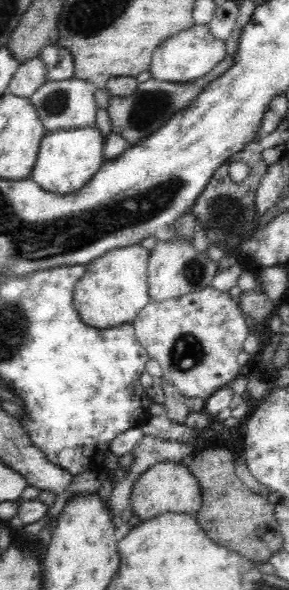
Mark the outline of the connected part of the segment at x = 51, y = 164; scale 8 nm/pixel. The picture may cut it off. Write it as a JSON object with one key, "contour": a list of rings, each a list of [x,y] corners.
{"contour":[[[92,125],[92,127],[54,129],[52,132],[46,132],[44,138],[41,139],[37,161],[33,165],[30,179],[48,192],[76,192],[84,187],[105,163],[105,141],[106,138],[102,136],[96,125]]]}

